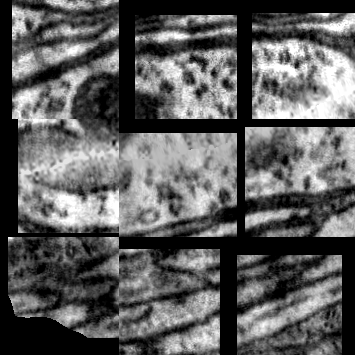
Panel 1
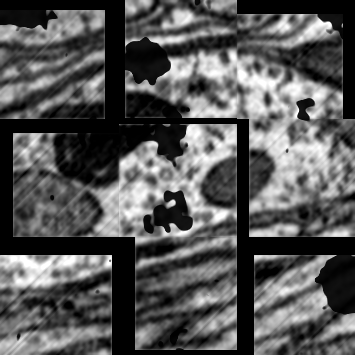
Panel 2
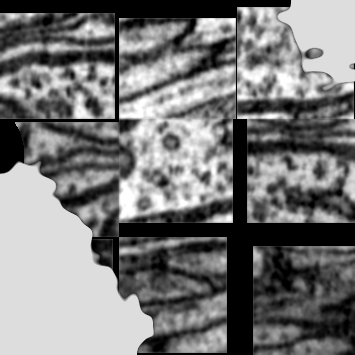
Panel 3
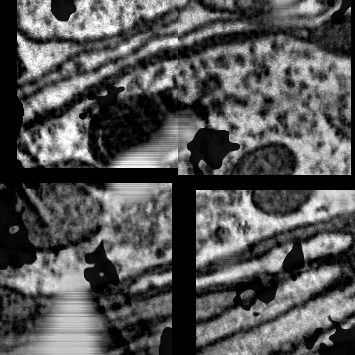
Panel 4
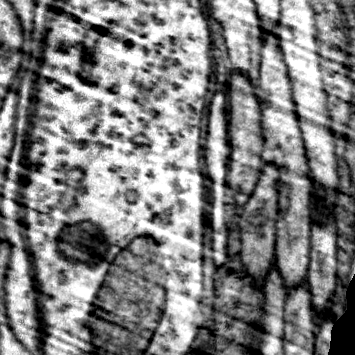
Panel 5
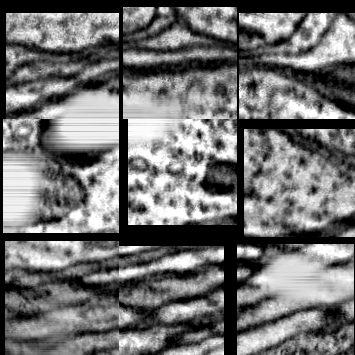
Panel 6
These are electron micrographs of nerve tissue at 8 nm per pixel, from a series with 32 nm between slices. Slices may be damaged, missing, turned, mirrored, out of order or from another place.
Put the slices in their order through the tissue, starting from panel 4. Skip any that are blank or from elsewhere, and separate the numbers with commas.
4, 2, 6, 1, 3, 5

